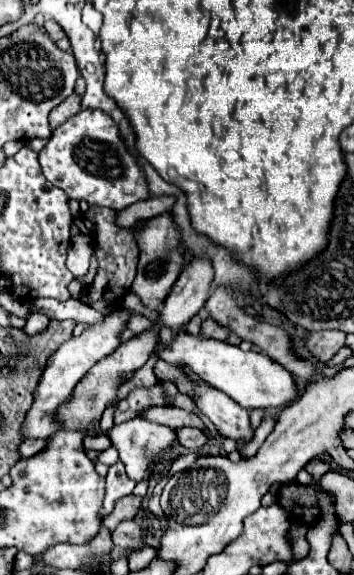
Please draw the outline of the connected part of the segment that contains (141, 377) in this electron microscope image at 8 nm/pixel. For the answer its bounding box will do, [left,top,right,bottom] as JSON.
[133,354,159,386]

